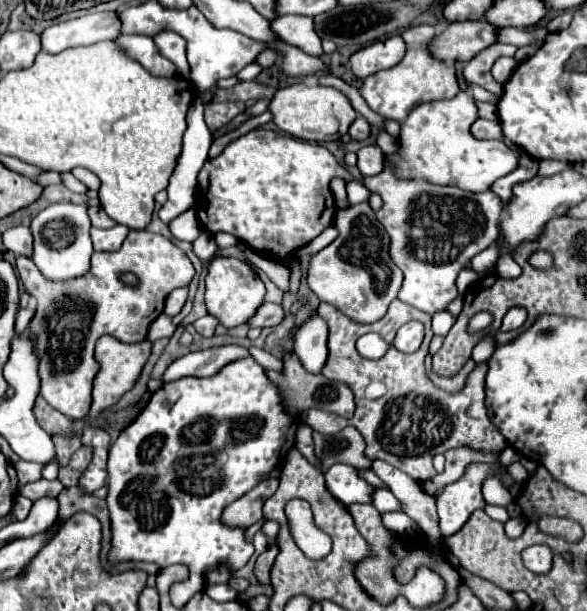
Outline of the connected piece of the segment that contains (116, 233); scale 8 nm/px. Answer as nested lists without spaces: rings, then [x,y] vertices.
[[[115,225],[113,229],[91,227],[91,241],[95,251],[117,251],[125,241],[129,229],[125,225]]]

